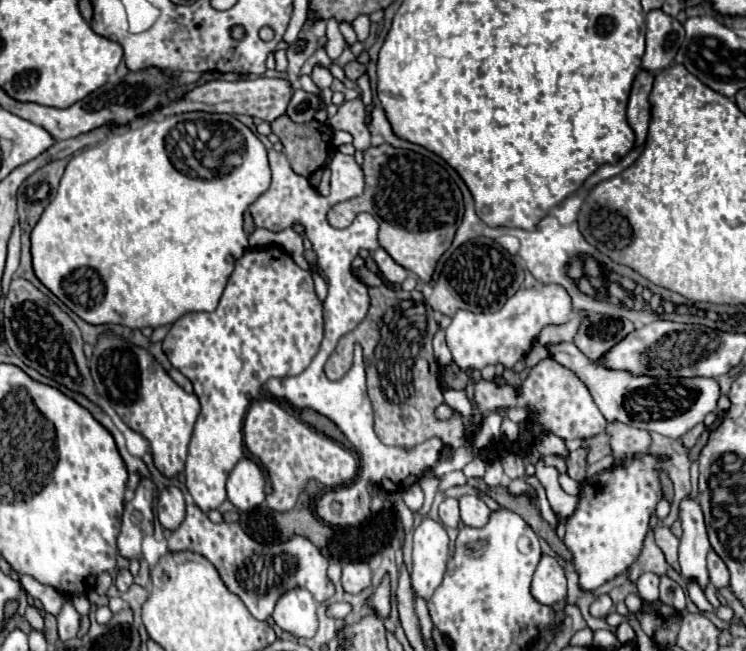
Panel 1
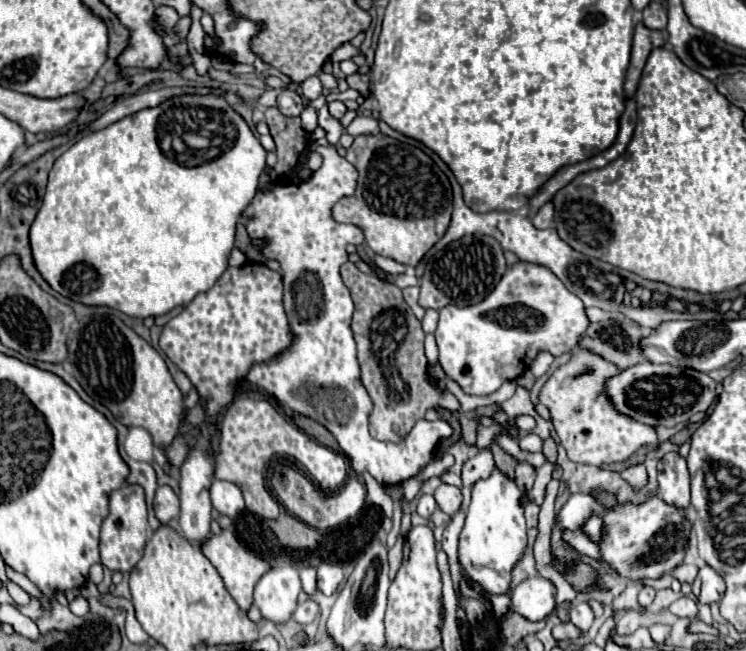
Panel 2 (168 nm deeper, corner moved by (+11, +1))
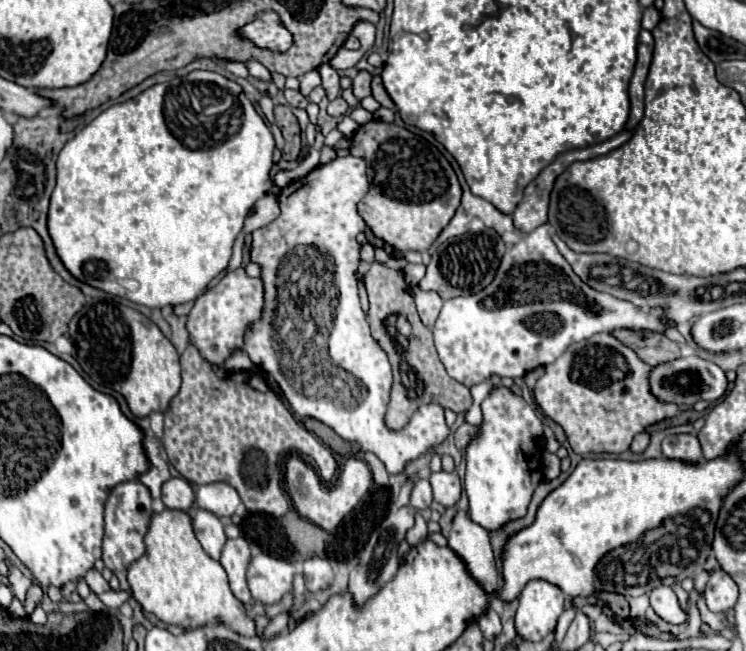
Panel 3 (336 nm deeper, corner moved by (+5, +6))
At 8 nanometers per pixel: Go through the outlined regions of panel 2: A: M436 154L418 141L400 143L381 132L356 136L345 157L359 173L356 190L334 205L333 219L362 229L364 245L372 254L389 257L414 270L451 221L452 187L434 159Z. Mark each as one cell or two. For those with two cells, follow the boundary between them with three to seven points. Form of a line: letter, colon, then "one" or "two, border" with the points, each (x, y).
A: one

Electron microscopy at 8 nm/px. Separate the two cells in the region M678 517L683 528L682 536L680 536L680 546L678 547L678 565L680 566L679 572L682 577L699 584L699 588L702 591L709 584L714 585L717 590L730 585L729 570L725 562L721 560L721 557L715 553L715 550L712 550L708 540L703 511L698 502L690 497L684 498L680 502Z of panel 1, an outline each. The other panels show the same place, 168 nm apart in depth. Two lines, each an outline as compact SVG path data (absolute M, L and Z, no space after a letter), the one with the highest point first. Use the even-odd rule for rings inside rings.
M690 497L680 502L678 515L683 532L678 547L680 574L699 584L702 591L710 584L707 556L712 550L700 505Z
M710 550L706 561L710 584L714 585L717 590L730 585L729 570L721 557L715 553L715 550Z

